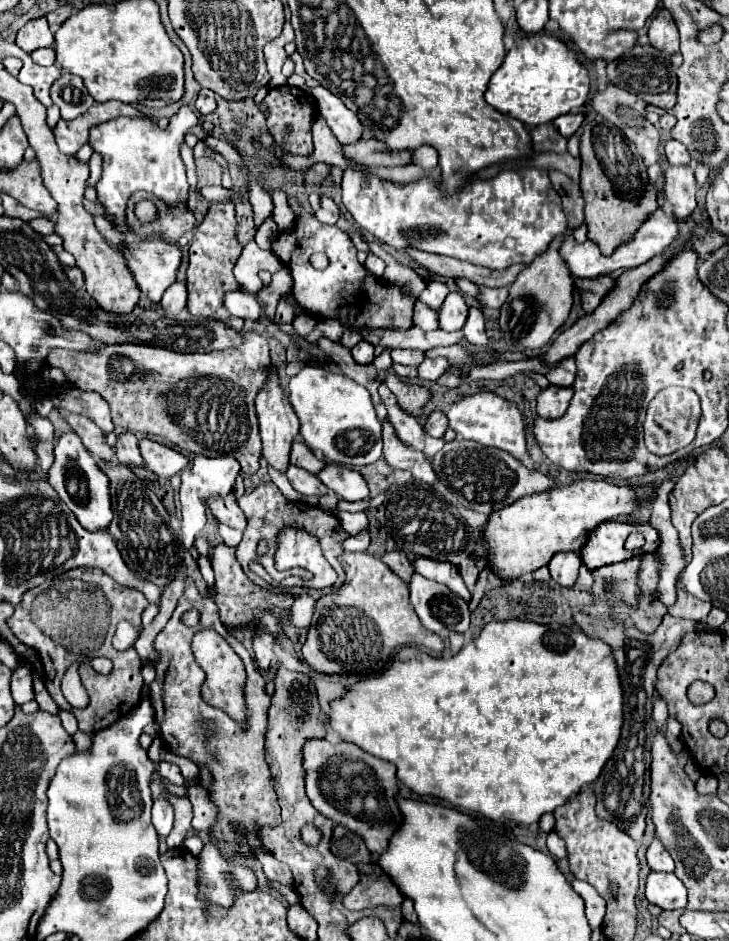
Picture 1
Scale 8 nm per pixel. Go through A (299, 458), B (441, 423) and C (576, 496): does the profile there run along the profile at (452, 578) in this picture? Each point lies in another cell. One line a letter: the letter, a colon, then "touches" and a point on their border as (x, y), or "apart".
A: apart
B: apart
C: apart

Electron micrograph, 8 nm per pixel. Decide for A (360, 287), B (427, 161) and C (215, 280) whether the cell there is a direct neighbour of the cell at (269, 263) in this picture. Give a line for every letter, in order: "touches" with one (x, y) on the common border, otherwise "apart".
A: touches (278, 257)
B: apart
C: touches (233, 269)

